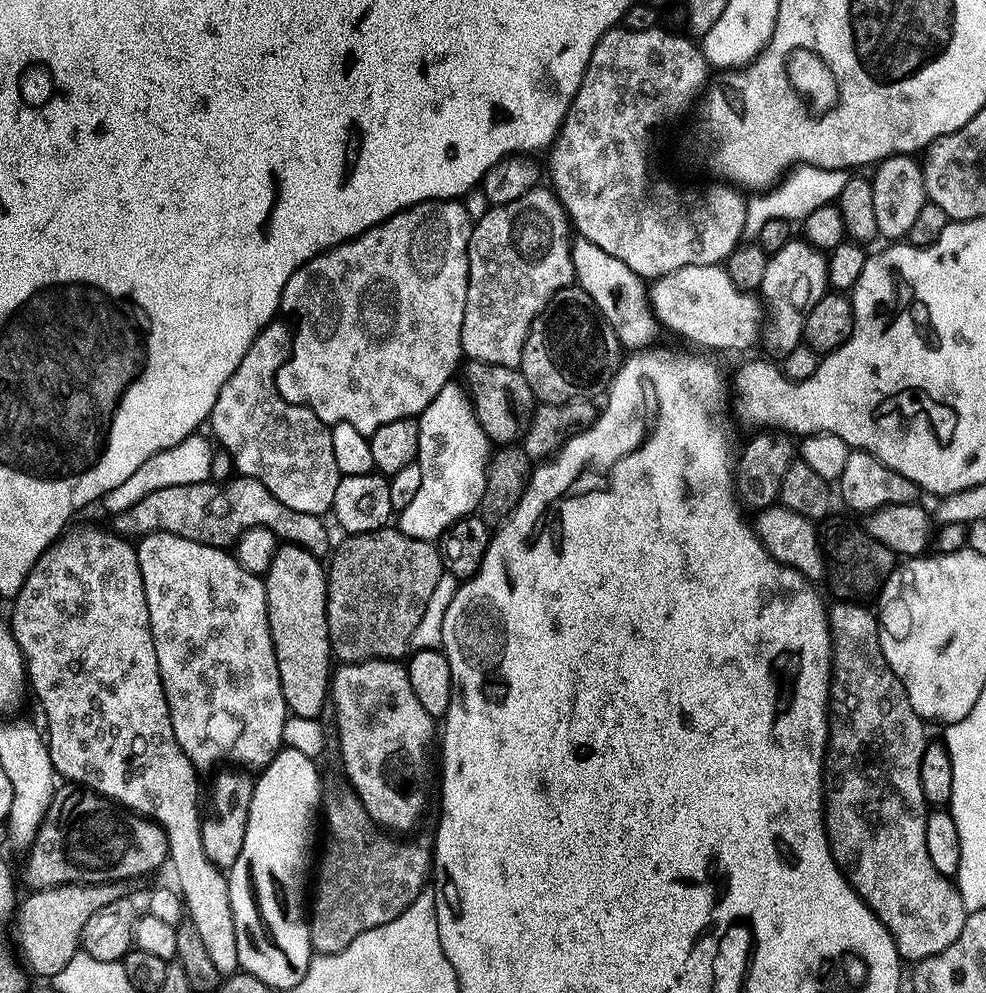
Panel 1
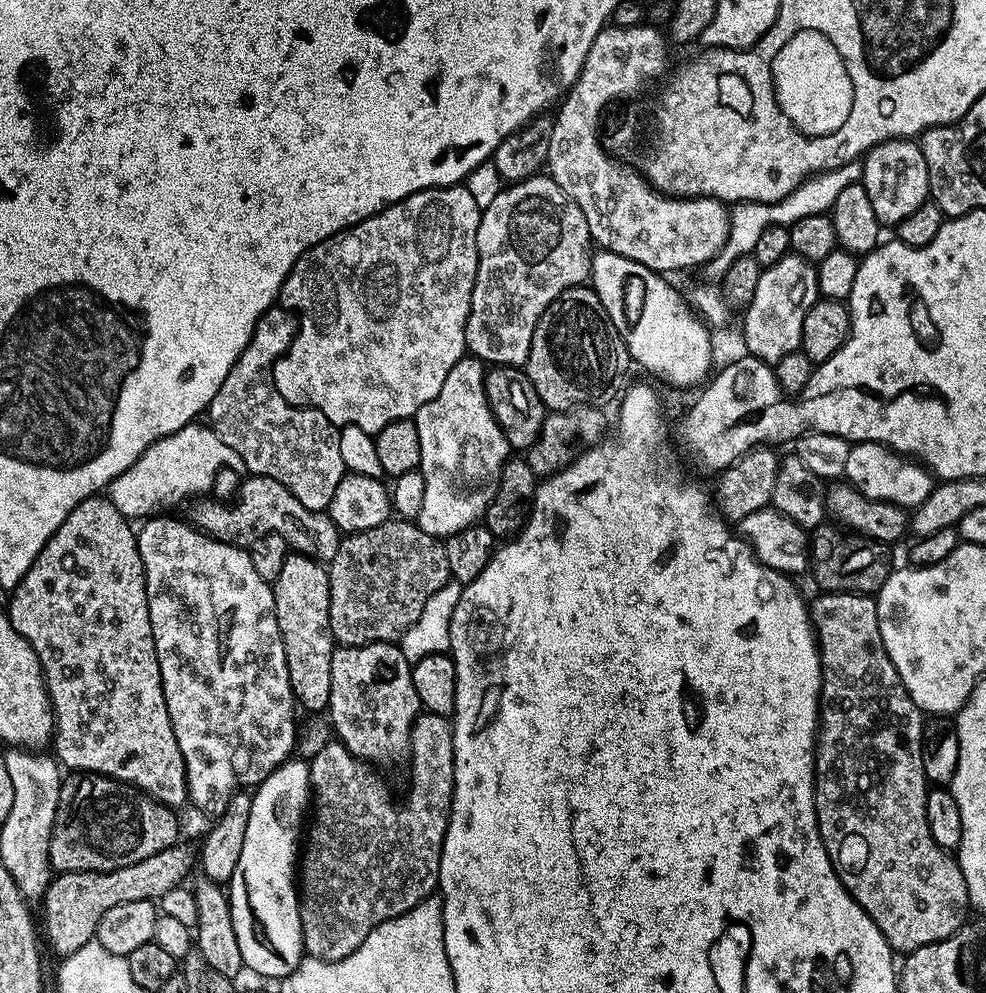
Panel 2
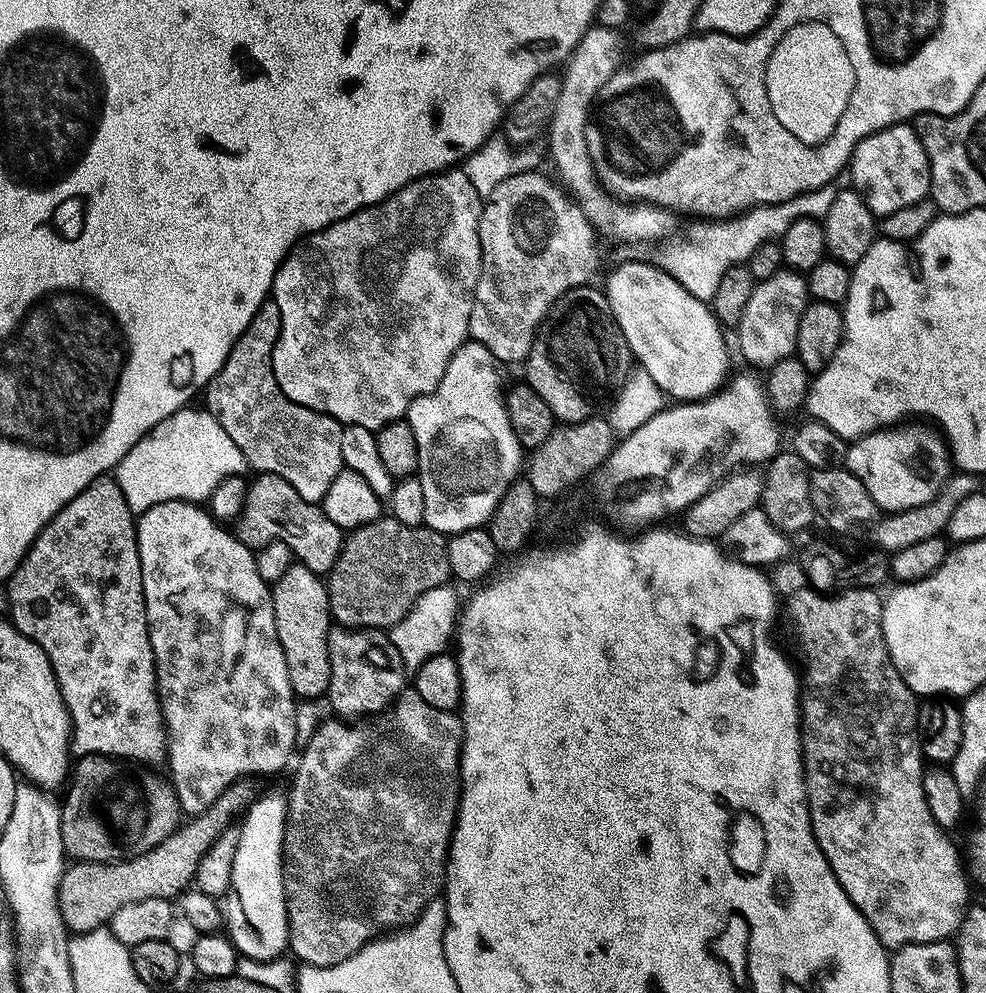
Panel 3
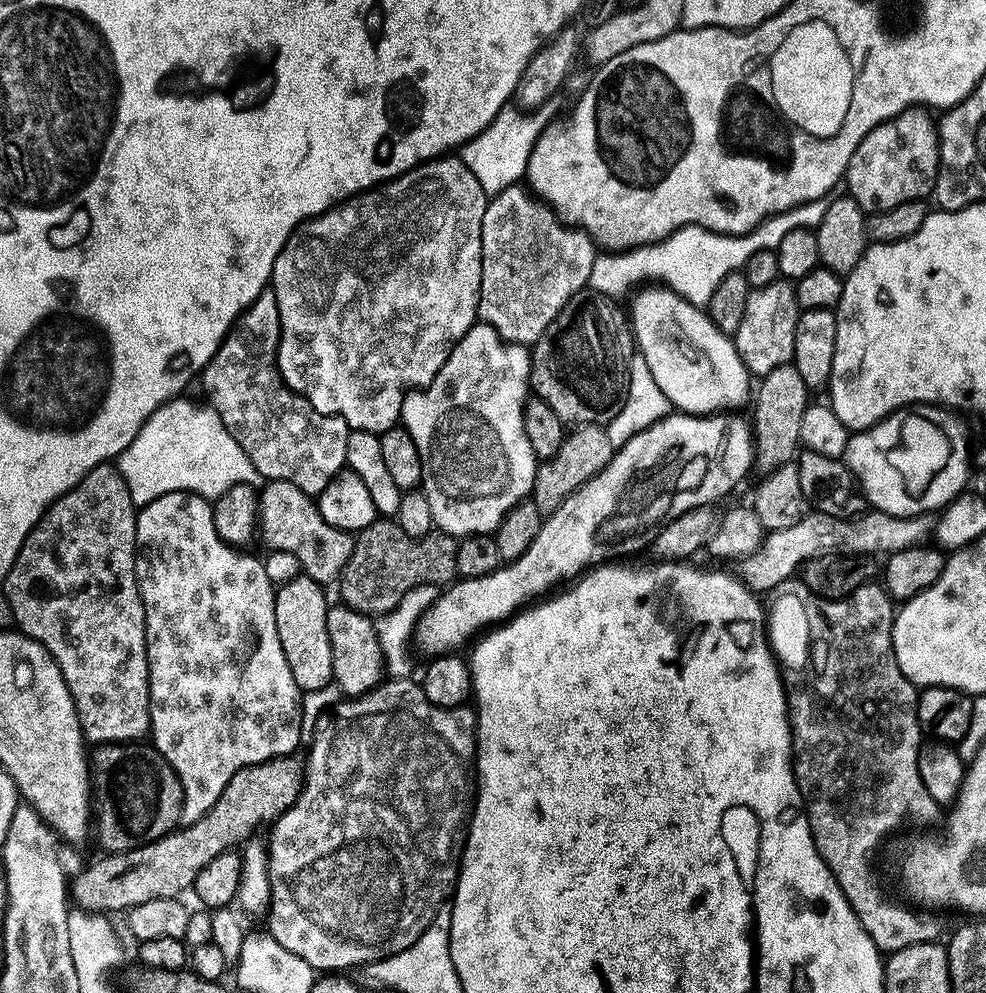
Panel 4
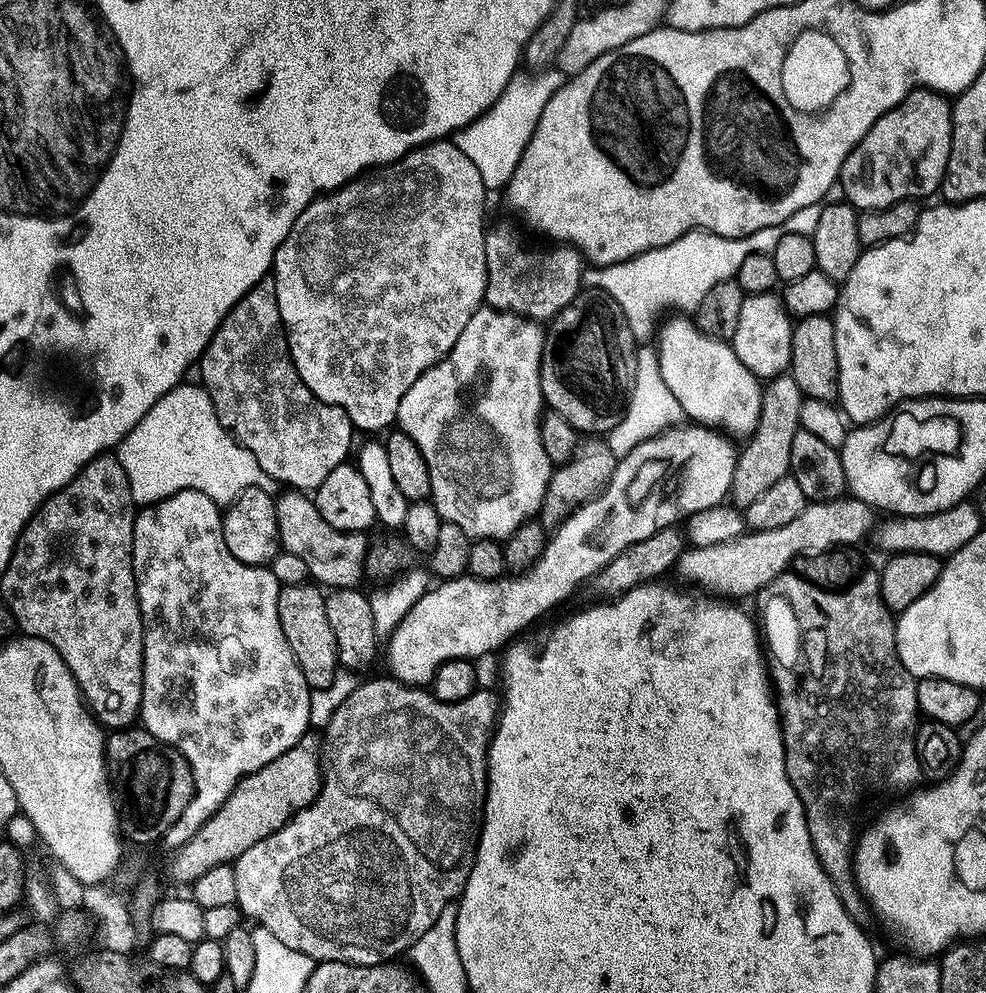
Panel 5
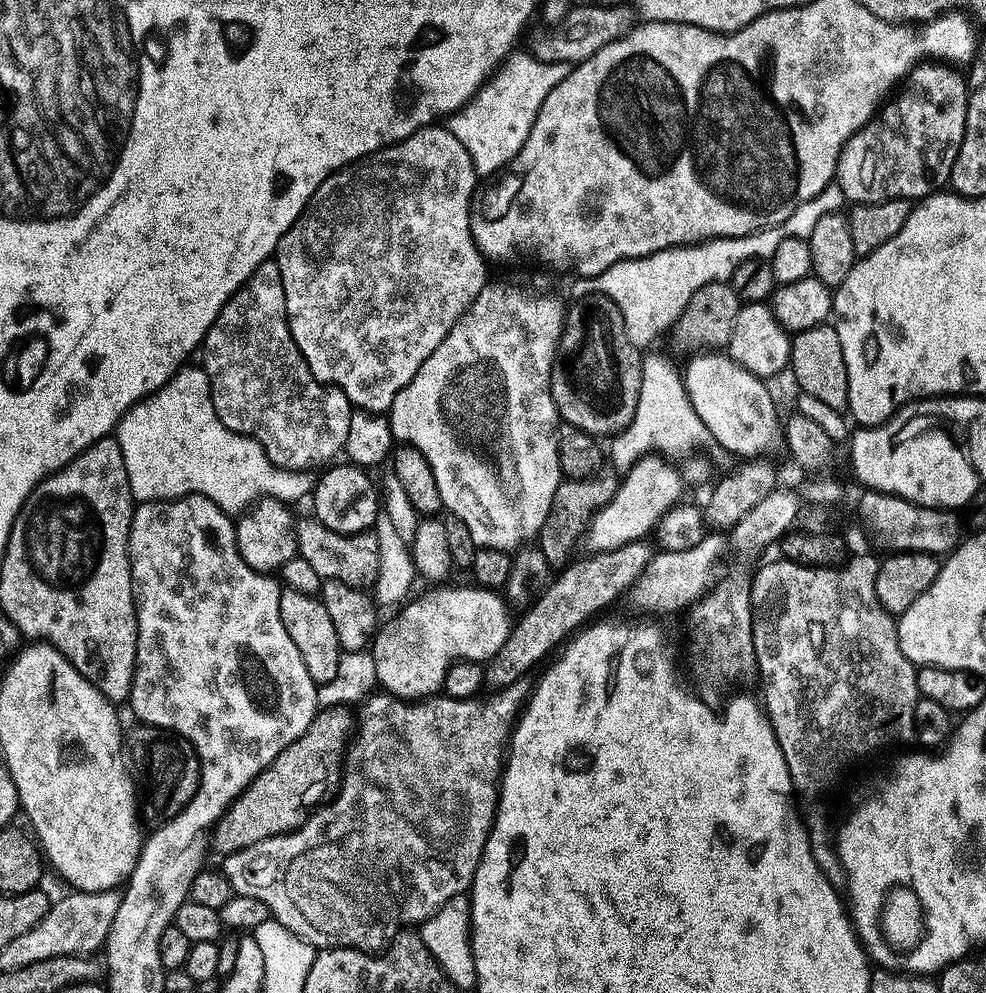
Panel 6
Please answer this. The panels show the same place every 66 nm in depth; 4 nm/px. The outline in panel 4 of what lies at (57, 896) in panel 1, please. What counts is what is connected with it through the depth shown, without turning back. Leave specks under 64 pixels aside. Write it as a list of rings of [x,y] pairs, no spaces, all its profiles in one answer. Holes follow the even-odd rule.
[[[299,755],[278,756],[265,764],[252,764],[238,770],[226,790],[202,814],[191,822],[177,827],[168,835],[138,848],[116,850],[113,856],[104,856],[88,864],[70,884],[70,896],[77,909],[99,914],[127,913],[140,903],[151,899],[179,897],[195,885],[198,874],[206,862],[214,862],[218,854],[231,852],[257,835],[256,828],[271,825],[290,808],[304,785],[306,767]]]

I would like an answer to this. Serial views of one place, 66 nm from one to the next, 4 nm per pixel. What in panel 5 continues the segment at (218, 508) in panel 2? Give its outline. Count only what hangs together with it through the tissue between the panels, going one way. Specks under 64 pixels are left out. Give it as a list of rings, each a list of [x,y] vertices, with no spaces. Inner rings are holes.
[[[284,490],[276,501],[276,529],[280,535],[280,547],[306,562],[309,577],[317,585],[335,590],[359,585],[364,572],[364,553],[368,551],[369,537],[363,532],[339,532],[316,509],[311,495],[300,490]]]

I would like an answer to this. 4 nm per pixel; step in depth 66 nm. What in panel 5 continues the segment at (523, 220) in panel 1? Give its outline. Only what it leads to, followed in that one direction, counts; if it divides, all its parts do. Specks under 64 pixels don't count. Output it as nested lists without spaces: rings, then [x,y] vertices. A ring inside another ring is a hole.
[[[506,228],[491,229],[485,235],[484,245],[487,264],[484,296],[489,307],[544,322],[556,316],[579,295],[583,285],[584,259],[571,245],[560,244],[550,250],[534,250]]]

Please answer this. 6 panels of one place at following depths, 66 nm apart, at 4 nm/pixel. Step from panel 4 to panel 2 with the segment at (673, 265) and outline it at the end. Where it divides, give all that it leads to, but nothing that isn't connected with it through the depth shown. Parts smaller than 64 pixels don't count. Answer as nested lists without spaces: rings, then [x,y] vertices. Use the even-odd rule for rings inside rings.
[[[843,171],[822,172],[800,184],[787,196],[777,200],[775,204],[757,204],[755,202],[740,202],[731,209],[728,217],[728,237],[722,250],[709,260],[706,271],[712,278],[722,278],[726,270],[740,256],[753,255],[758,238],[762,232],[772,225],[791,226],[798,218],[810,218],[810,214],[825,214],[834,206],[834,198],[850,180],[843,176]],[[736,208],[736,209],[735,209]]]

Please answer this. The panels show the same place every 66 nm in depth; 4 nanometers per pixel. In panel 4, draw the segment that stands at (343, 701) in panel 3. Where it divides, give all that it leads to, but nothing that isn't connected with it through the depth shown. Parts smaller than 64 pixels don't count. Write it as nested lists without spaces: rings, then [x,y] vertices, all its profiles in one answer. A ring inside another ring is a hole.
[[[342,602],[331,605],[326,614],[326,634],[330,634],[330,654],[334,657],[332,679],[335,687],[344,691],[345,697],[361,696],[376,688],[385,679],[385,666],[374,620],[363,612],[347,608]]]

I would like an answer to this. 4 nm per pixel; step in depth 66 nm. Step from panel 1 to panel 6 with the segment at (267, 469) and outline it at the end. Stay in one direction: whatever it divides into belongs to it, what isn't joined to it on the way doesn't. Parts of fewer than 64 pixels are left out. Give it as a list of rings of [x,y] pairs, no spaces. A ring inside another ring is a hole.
[[[275,259],[262,262],[262,266],[258,266],[258,270],[254,270],[247,282],[228,299],[226,306],[222,306],[218,318],[214,318],[204,336],[203,352],[202,367],[208,376],[212,405],[222,426],[259,442],[269,462],[276,468],[285,468],[288,472],[319,469],[344,452],[352,414],[345,407],[346,401],[339,392],[329,390],[319,380],[313,379],[290,334],[282,274]]]

